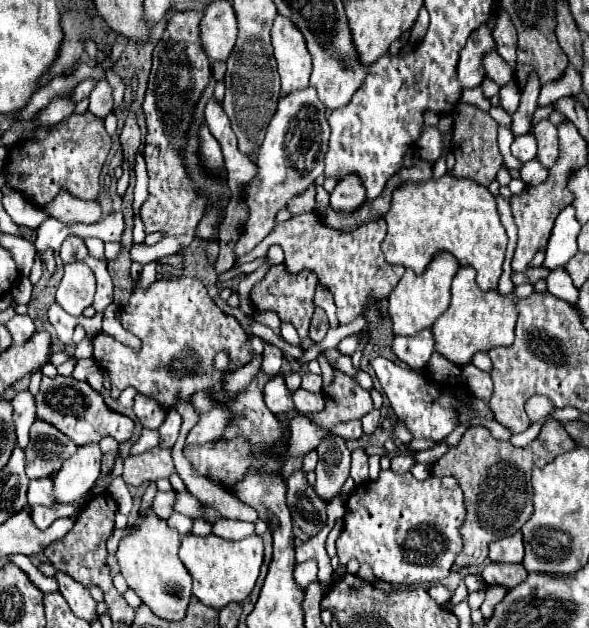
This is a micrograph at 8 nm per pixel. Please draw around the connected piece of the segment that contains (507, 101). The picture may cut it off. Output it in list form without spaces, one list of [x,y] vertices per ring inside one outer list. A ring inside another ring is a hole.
[[[511,81],[511,83],[507,83],[507,85],[501,87],[499,95],[501,95],[501,107],[509,115],[513,115],[517,111],[517,105],[519,105],[519,95],[521,95],[519,93],[519,85],[515,81]]]

